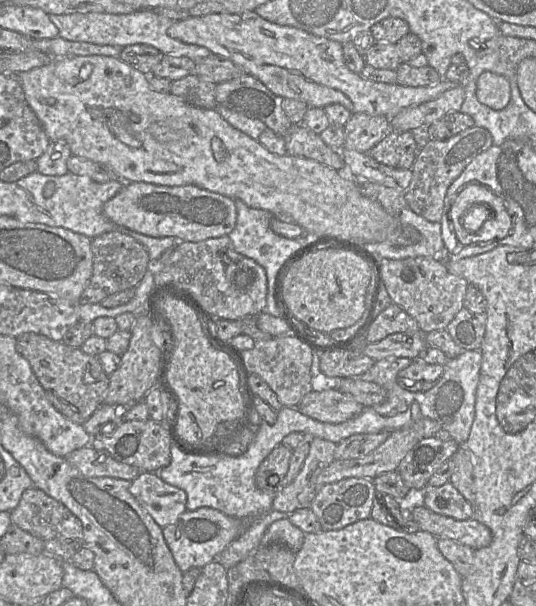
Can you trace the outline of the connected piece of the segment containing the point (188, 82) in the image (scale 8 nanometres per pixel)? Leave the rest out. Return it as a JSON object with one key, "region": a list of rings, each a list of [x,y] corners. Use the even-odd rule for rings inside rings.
{"region":[[[195,73],[173,81],[170,93],[185,102],[204,109],[217,109],[216,84],[201,79]]]}

